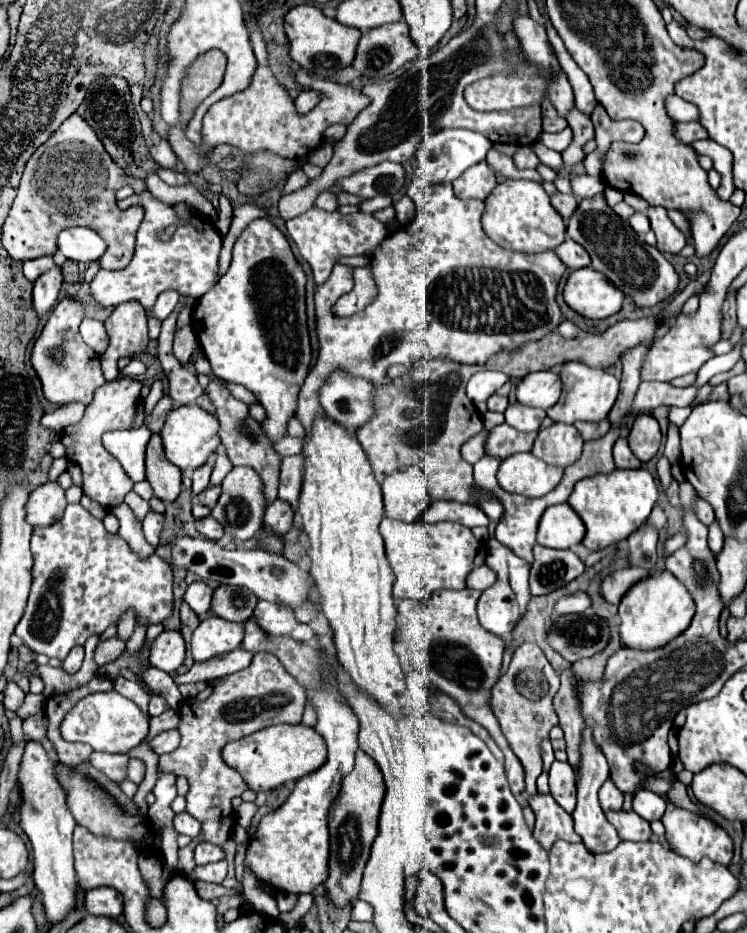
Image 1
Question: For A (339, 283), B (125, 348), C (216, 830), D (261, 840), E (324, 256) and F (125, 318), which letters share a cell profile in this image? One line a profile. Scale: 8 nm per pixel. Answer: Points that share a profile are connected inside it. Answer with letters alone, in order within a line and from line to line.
A
B F
C
D
E

